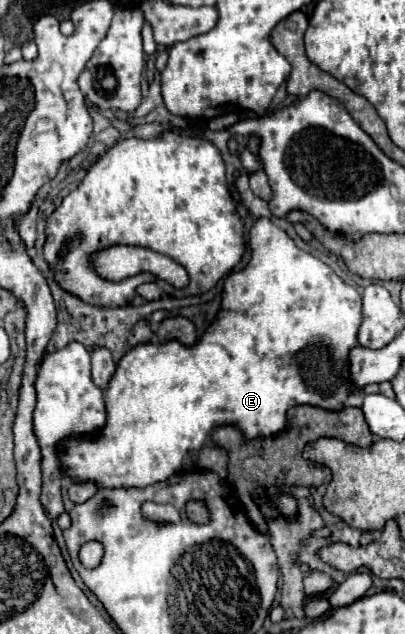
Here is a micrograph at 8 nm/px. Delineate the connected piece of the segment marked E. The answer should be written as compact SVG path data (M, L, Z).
M258 218L256 224L250 230L250 248L252 248L252 258L248 266L242 272L232 272L226 282L224 282L224 292L222 292L222 310L216 318L216 322L206 330L206 334L196 342L196 348L184 348L182 344L140 344L124 354L124 358L118 362L114 376L108 382L108 388L104 391L104 401L106 409L106 424L102 430L98 430L94 436L92 434L74 434L68 436L58 444L58 464L62 476L68 476L70 480L76 478L76 482L92 482L100 488L146 488L156 482L164 482L170 478L174 472L180 470L186 452L198 452L204 446L206 436L210 430L218 424L234 424L238 426L244 436L248 438L266 438L274 436L284 430L286 426L286 410L296 406L296 404L312 404L320 406L326 410L340 410L342 402L346 396L352 392L352 384L348 380L348 352L352 346L356 346L356 332L362 322L362 296L354 286L348 286L330 266L326 266L322 260L312 256L310 252L300 250L292 238L274 226L268 218Z

